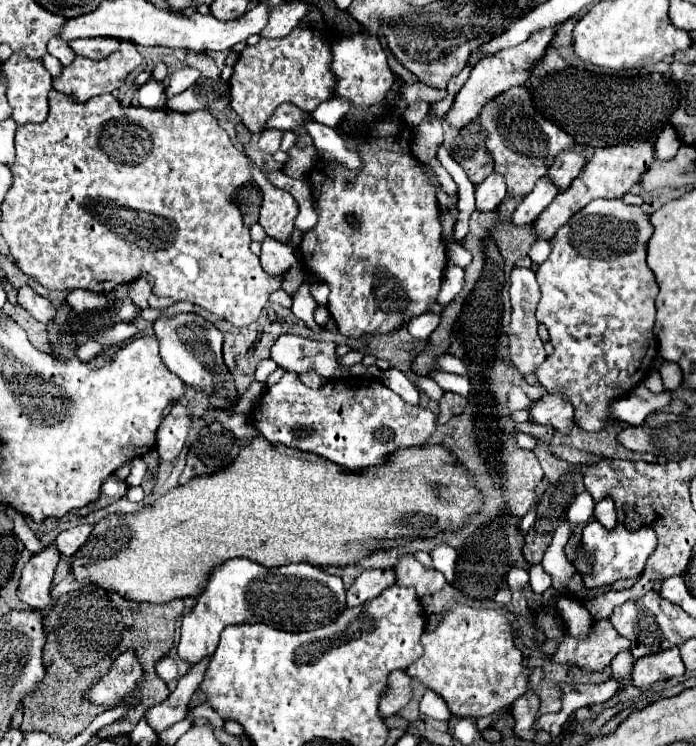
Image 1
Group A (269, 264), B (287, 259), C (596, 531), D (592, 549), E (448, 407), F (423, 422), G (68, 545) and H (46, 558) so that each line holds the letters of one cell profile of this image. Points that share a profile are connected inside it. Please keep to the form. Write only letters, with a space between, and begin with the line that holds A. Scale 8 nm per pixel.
A B
C D
E
F
G
H

